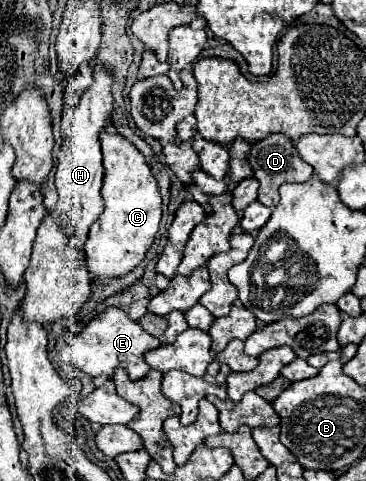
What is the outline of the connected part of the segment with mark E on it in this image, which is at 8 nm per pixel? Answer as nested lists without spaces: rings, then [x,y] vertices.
[[[108,308],[106,312],[96,316],[90,324],[86,324],[86,328],[80,334],[74,334],[66,342],[66,346],[60,350],[60,358],[64,364],[78,368],[92,378],[100,374],[106,374],[108,378],[112,378],[114,370],[122,366],[128,372],[130,380],[140,380],[150,370],[150,366],[144,362],[144,352],[154,350],[158,346],[160,346],[160,340],[146,334],[138,322],[130,320],[126,312],[122,312],[120,308]]]

